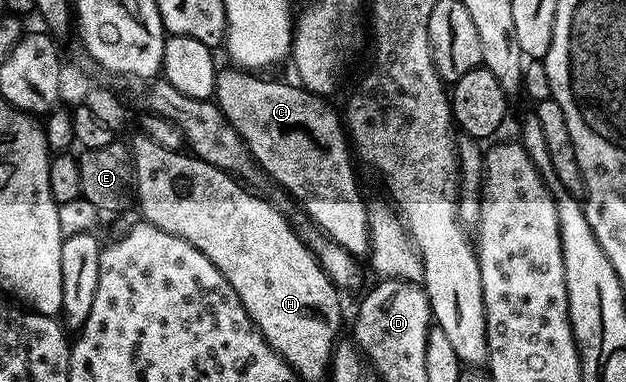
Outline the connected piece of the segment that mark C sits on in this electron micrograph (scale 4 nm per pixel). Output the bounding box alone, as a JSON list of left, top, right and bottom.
[213,68,371,256]

